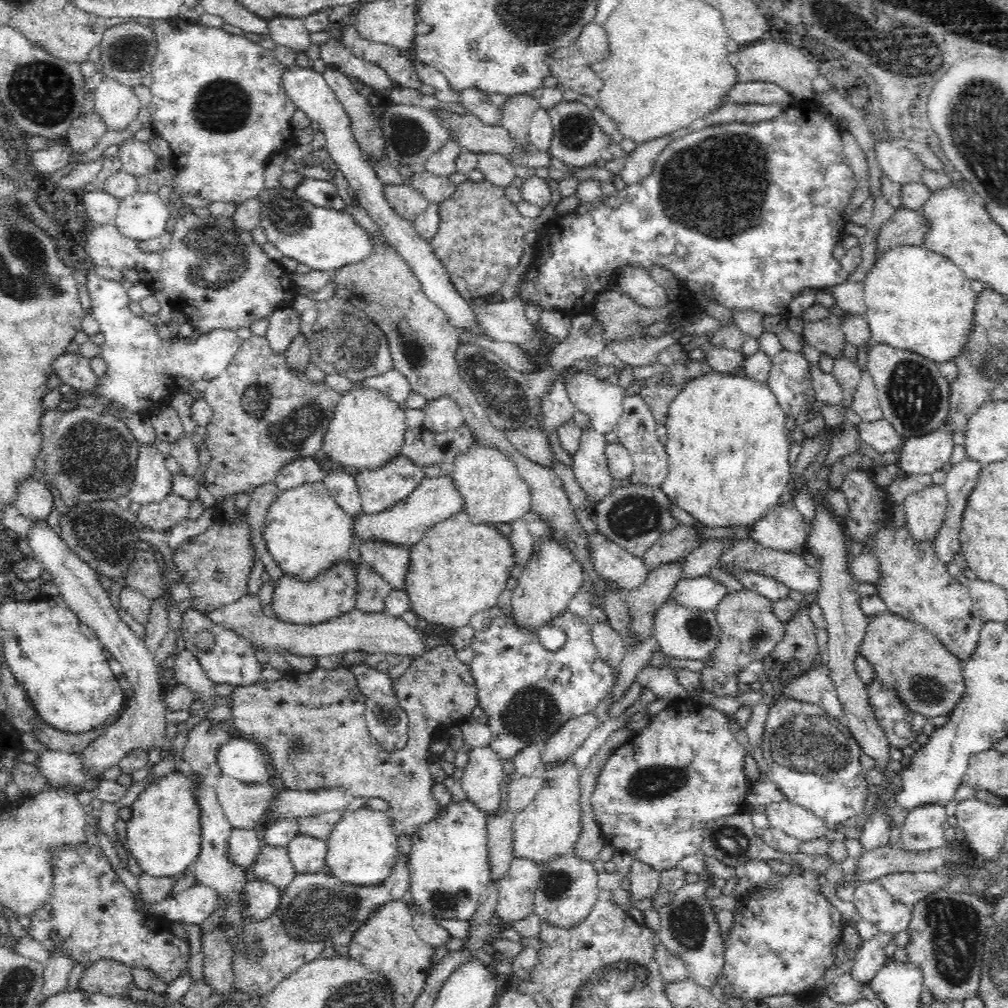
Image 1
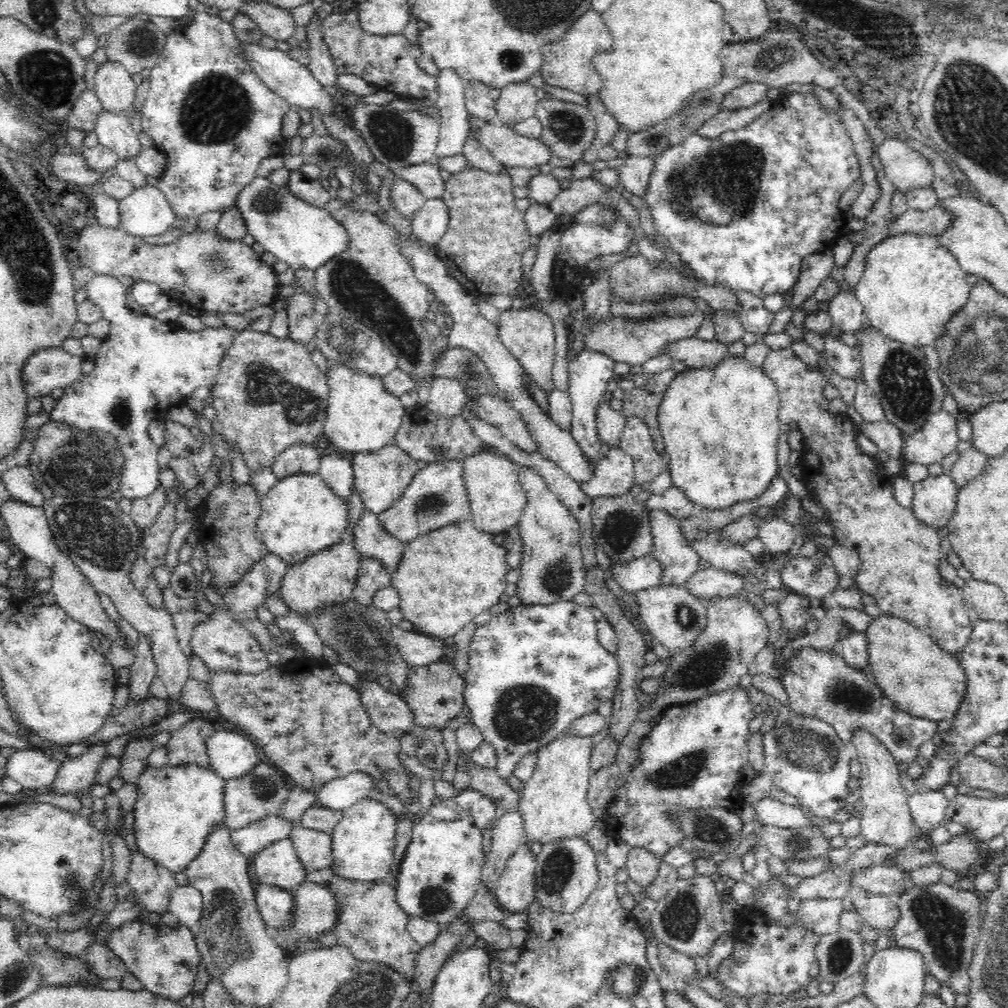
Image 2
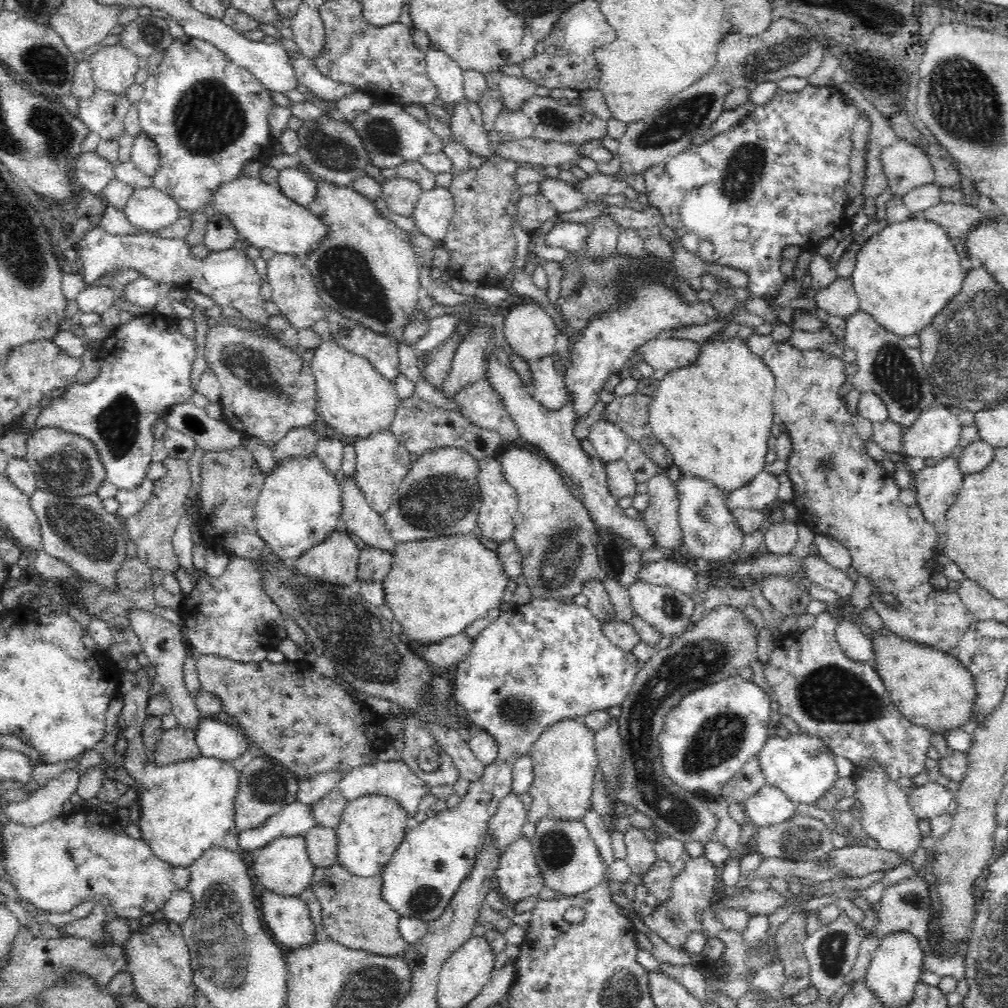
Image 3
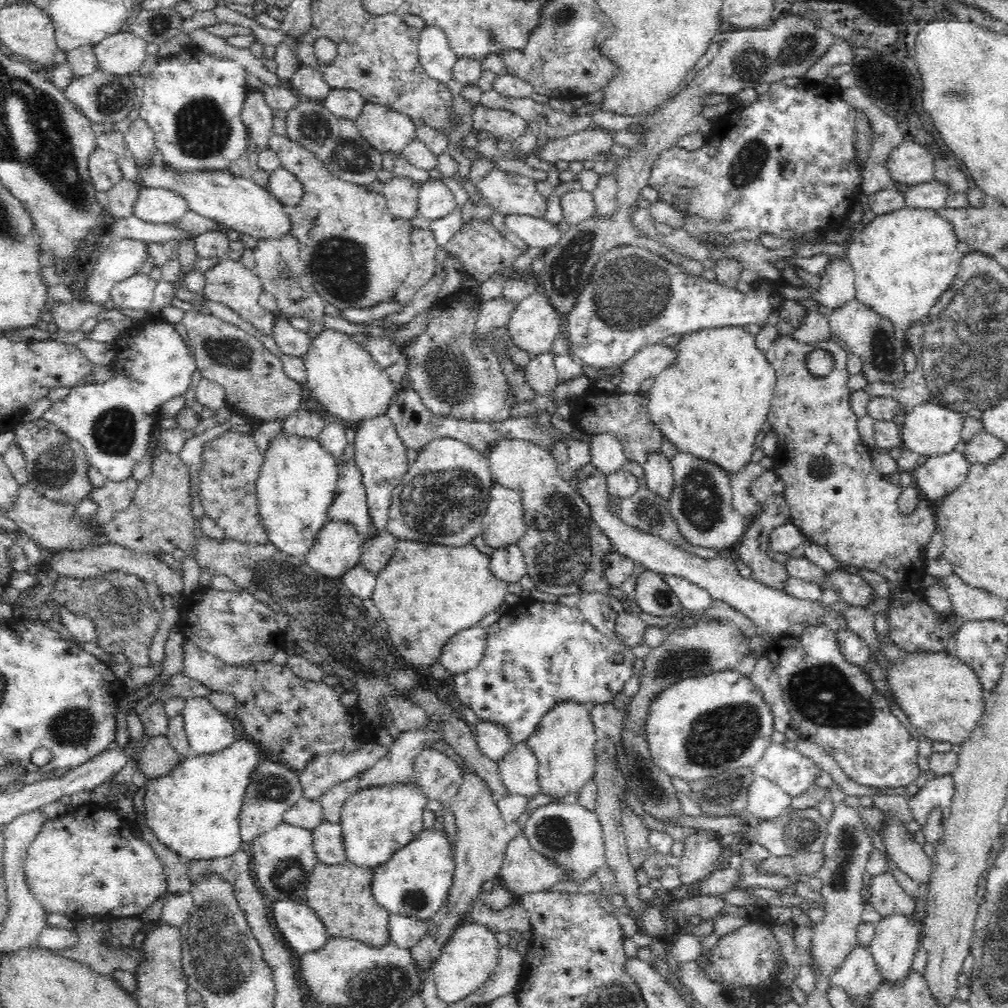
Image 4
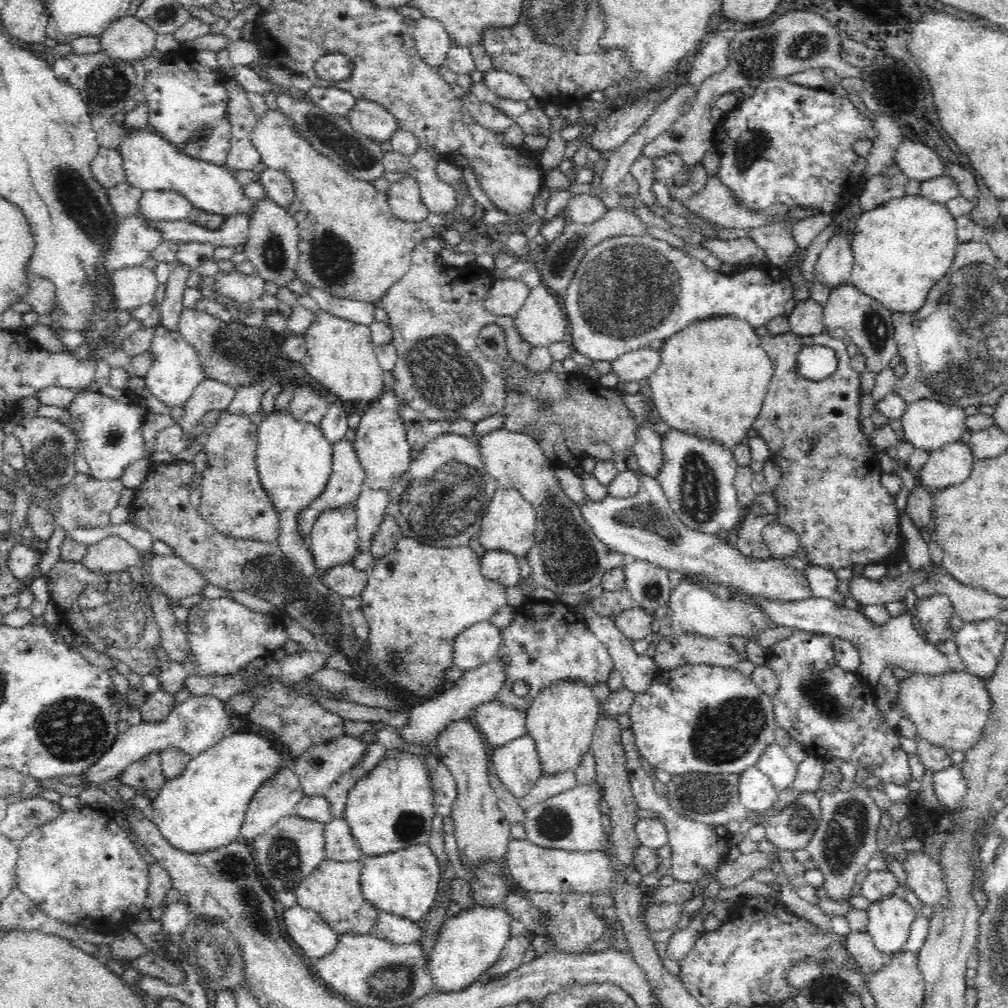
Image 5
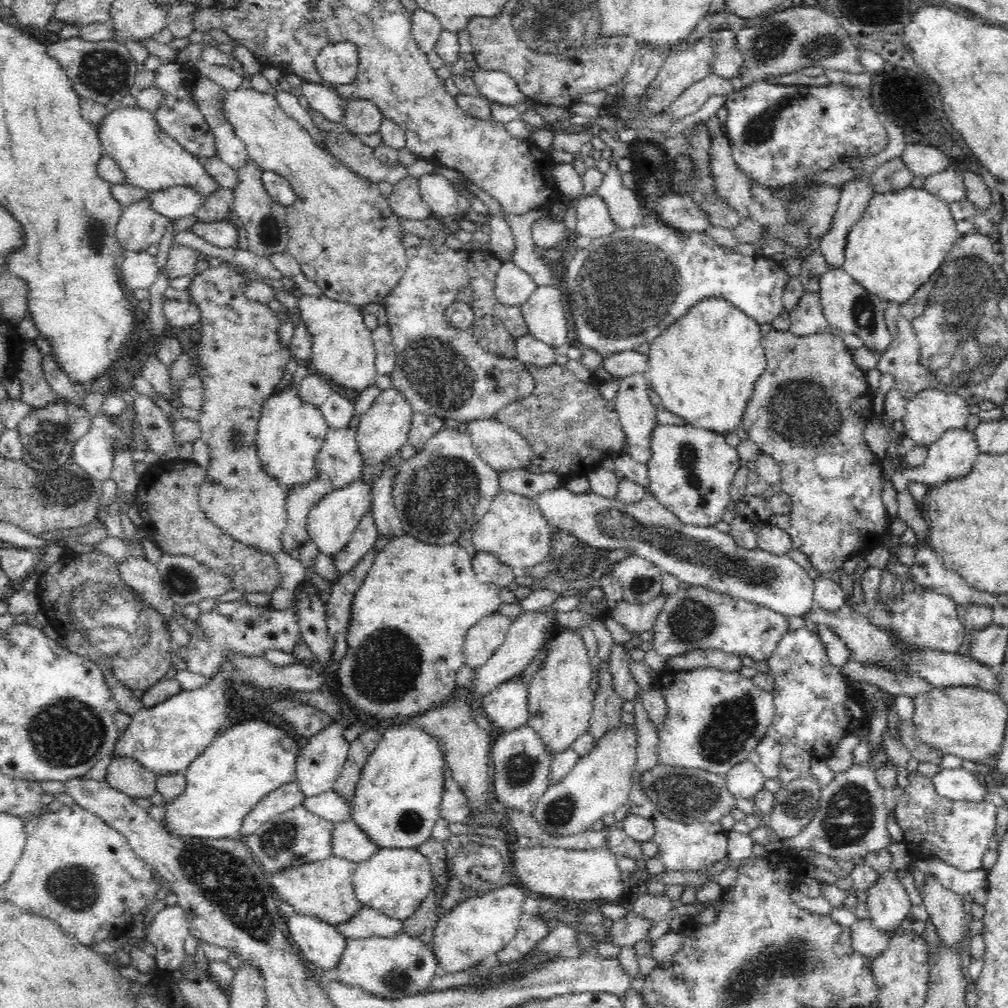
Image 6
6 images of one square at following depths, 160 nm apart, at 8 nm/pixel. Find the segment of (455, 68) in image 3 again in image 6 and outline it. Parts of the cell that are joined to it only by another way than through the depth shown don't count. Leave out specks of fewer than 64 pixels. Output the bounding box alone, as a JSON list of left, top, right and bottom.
[411,8,443,52]

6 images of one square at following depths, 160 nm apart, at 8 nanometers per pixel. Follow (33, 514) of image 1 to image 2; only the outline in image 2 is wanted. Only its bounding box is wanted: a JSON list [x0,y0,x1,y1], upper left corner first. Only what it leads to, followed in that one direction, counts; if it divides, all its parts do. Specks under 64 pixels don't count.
[2,466,44,507]

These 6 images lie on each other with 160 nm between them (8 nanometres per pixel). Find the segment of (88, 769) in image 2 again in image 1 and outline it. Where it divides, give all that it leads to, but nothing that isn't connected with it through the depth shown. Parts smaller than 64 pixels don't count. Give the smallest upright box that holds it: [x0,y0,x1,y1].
[26,520,174,774]

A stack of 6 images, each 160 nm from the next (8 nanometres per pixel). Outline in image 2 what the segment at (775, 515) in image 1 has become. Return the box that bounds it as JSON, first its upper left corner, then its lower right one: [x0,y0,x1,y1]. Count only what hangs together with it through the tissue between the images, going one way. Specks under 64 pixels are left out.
[757,516,798,556]

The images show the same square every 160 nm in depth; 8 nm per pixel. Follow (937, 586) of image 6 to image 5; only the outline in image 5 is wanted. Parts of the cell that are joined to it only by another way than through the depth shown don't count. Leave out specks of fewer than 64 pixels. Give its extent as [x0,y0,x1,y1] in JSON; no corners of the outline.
[849,570,927,608]

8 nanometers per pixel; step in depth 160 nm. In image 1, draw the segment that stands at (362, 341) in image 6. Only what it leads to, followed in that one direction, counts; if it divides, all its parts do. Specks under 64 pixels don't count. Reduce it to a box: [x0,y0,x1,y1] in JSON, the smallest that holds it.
[321,382,408,472]

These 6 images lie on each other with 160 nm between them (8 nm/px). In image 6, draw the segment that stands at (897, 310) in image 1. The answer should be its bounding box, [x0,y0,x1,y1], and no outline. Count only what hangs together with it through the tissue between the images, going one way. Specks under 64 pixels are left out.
[843,186,960,304]

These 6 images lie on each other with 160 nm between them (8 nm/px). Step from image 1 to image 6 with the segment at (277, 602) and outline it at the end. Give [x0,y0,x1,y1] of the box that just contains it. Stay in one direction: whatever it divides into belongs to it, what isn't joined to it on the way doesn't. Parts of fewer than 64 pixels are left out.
[306,478,372,557]

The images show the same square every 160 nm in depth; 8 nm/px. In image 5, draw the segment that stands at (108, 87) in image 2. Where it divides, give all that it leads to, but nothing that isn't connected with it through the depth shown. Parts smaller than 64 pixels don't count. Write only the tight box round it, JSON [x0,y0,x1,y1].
[99,15,157,64]

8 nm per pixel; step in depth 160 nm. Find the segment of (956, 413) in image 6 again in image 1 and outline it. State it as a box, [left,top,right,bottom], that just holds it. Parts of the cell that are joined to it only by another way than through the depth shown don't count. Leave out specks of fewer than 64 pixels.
[897,426,955,475]

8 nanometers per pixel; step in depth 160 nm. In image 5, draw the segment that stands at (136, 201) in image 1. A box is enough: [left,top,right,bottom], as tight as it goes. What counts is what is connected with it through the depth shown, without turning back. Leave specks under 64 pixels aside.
[139,190,193,221]

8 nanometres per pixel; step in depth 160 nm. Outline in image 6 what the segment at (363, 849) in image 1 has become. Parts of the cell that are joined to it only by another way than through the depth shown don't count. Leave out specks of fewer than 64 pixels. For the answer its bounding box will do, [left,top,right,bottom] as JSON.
[349,721,444,848]

